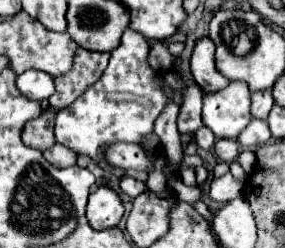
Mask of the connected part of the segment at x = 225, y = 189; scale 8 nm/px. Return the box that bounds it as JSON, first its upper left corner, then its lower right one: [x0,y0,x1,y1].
[210,172,246,204]

